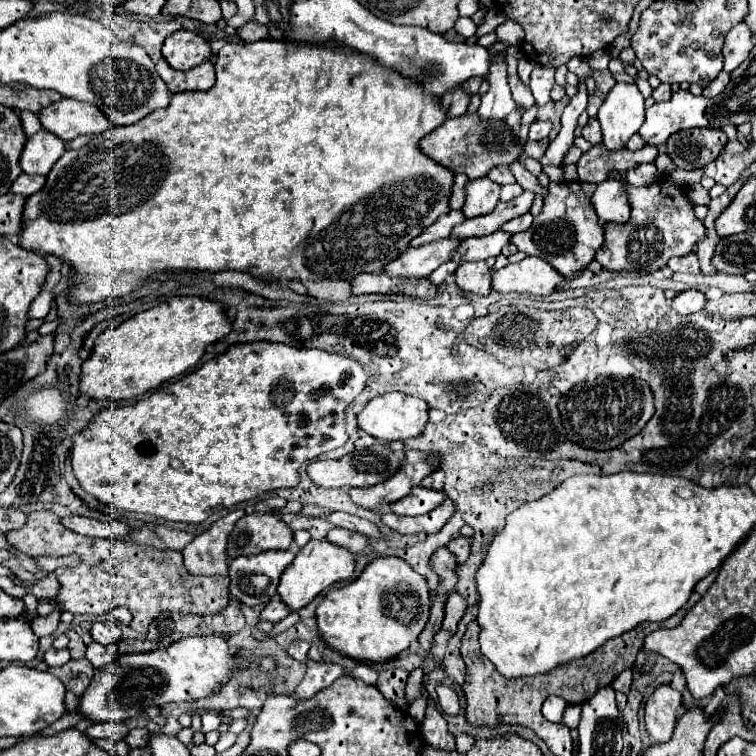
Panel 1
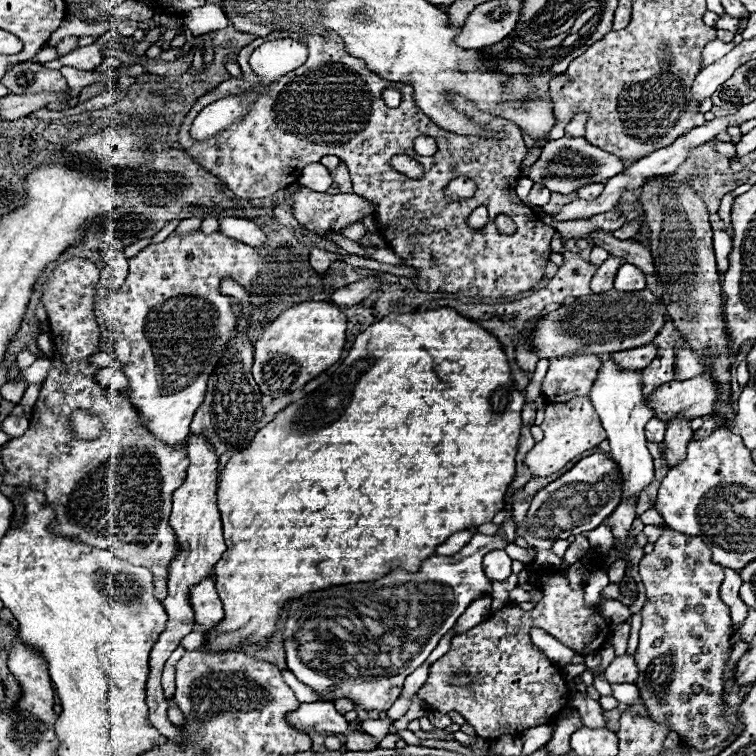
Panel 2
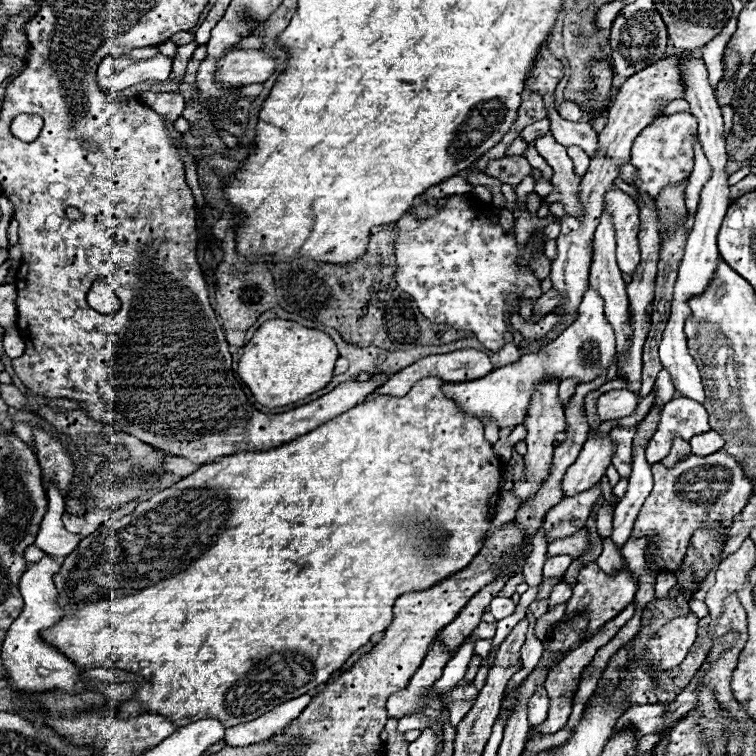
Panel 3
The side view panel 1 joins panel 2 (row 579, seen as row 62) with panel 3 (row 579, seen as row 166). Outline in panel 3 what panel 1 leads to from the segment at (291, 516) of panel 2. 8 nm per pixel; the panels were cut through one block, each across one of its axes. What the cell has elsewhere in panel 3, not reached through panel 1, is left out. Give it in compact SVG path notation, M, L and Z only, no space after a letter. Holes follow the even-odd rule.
M434 376L422 378L402 398L380 396L370 402L362 402L278 448L238 452L224 456L218 462L204 464L178 484L142 502L132 514L104 522L98 530L80 540L78 548L64 558L60 570L54 574L58 604L62 604L64 616L56 626L40 632L42 640L60 652L66 652L80 672L108 668L142 676L144 684L120 684L112 690L112 696L108 688L100 688L100 692L106 702L112 704L138 700L144 704L146 714L166 716L168 720L174 720L176 728L206 718L222 720L226 728L252 722L274 710L278 704L298 698L328 682L330 674L338 670L352 652L368 644L374 634L384 632L390 626L392 604L398 596L432 588L434 584L446 580L446 576L466 568L466 564L470 564L482 548L480 536L492 524L500 496L498 476L502 460L494 454L492 444L484 440L482 422L462 414L456 404L442 394L442 384L444 382Z

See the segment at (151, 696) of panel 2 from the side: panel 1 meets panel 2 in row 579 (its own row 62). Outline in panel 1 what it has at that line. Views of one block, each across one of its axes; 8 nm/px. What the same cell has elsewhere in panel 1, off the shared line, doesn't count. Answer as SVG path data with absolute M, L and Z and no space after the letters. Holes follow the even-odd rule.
M178 30L164 40L162 56L176 70L190 70L206 60L212 60L212 50L202 36L188 30Z

